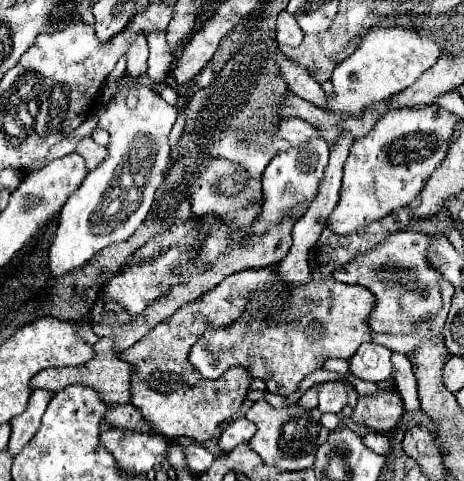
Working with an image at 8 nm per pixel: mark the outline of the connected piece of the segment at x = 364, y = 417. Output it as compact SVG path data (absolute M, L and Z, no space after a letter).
M396 387L382 391L380 395L360 397L358 405L354 407L352 419L360 425L372 427L376 431L390 431L402 417L402 397Z

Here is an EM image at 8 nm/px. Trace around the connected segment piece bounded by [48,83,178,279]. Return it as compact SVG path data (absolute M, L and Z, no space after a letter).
M128 83L104 111L100 111L98 127L110 133L110 157L90 171L78 191L60 211L58 229L48 249L48 269L52 277L80 269L100 249L110 243L126 241L146 219L170 163L168 135L176 121L178 109L168 105L150 87Z

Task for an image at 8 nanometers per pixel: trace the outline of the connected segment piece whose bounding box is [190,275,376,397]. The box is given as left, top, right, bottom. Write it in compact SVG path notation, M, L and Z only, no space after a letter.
M312 275L308 287L290 289L284 287L284 283L280 283L276 277L274 287L258 295L252 295L246 311L240 315L236 323L224 329L214 329L204 333L204 337L200 337L200 341L190 351L190 363L206 379L218 379L232 365L246 367L254 377L264 379L266 389L270 393L286 397L298 391L300 381L310 373L314 373L316 369L320 369L326 359L330 357L350 359L364 341L372 341L372 329L368 327L368 317L374 309L372 305L376 305L376 299L362 285L344 285L334 279L322 279L320 275Z

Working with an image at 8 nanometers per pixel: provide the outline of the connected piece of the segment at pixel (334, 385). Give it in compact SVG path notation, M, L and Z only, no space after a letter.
M346 381L322 383L318 387L318 399L320 399L318 409L322 413L340 413L348 405L348 391L350 391L350 383Z

